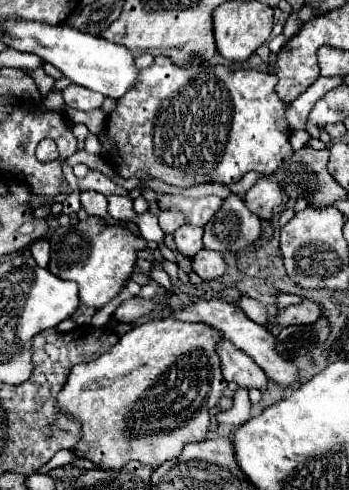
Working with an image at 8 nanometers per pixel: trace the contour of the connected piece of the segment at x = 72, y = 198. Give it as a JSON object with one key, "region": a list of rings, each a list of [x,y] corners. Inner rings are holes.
{"region":[[[77,189],[67,196],[66,200],[63,202],[63,214],[70,215],[77,213],[81,209],[80,193],[81,191]]]}

